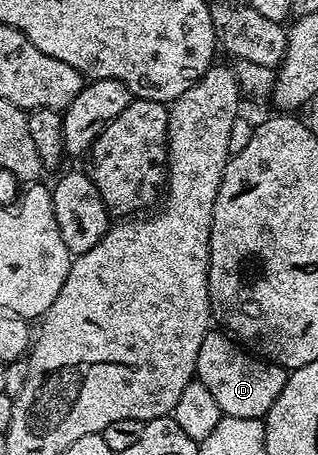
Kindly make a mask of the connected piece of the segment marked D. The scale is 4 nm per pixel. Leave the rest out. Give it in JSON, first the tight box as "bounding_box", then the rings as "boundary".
{"bounding_box":[196,330,288,420],"boundary":[[[210,330],[203,338],[203,346],[199,346],[196,379],[211,390],[226,416],[261,420],[275,406],[275,398],[279,398],[288,377],[286,369],[254,356],[224,331]]]}

